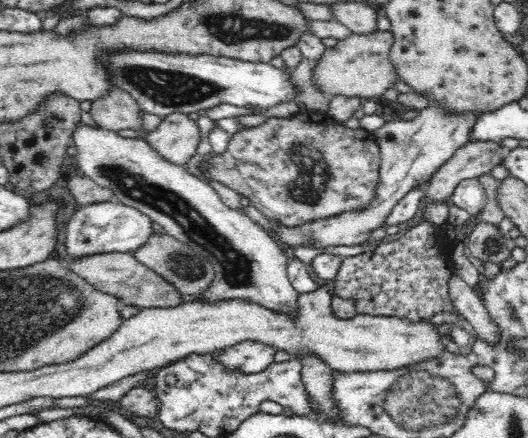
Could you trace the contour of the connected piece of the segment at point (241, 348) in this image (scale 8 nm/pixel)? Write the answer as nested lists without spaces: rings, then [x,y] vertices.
[[[242,341],[223,350],[216,350],[212,357],[226,372],[241,372],[244,375],[259,373],[274,363],[276,350],[261,342]]]

